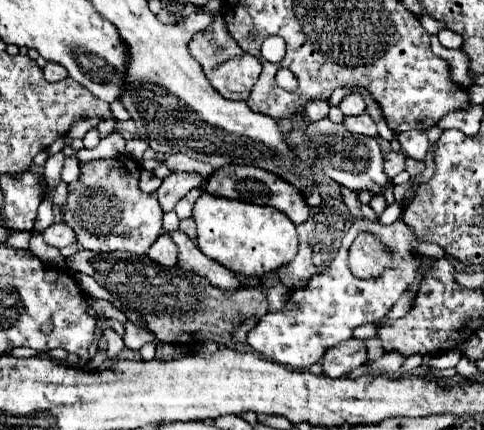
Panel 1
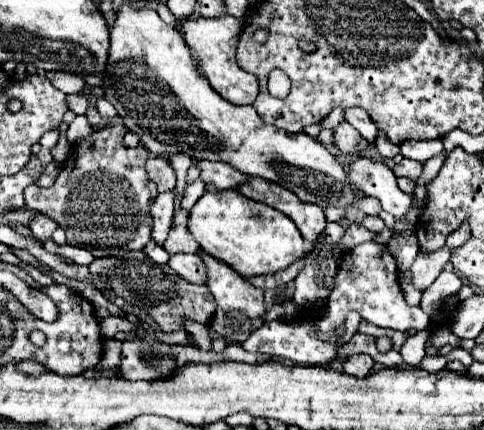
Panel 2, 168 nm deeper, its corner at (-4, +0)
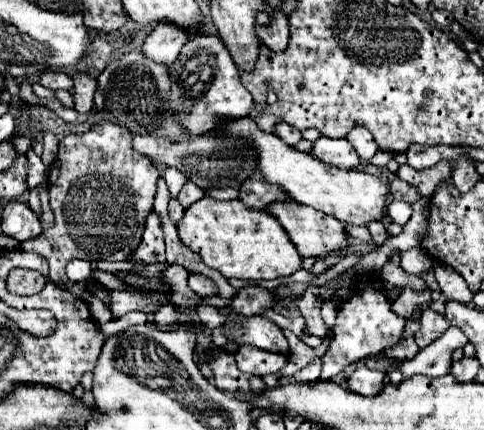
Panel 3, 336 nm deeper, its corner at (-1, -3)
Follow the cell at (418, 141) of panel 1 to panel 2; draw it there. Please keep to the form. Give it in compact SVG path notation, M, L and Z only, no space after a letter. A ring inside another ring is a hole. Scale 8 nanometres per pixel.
M406 140L400 146L400 152L404 158L426 162L428 158L442 152L442 140Z

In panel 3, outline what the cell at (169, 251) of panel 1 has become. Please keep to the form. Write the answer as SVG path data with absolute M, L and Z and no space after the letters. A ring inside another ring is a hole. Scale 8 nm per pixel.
M191 273L191 275L189 275L189 287L191 287L199 297L213 297L213 295L219 295L217 285L215 285L209 277L199 275L199 273Z

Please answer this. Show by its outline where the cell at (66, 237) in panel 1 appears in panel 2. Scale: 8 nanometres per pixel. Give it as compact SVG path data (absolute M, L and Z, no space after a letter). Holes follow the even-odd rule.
M38 216L30 222L30 230L38 240L48 240L56 228L58 228L58 224L50 218L44 218L44 216Z

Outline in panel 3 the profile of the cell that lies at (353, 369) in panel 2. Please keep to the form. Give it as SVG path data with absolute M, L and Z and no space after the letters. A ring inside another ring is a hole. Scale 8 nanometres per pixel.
M359 365L351 377L347 379L347 387L353 391L353 393L359 393L363 397L375 397L381 393L385 385L385 373L381 371L375 371L375 369L369 369L365 365Z

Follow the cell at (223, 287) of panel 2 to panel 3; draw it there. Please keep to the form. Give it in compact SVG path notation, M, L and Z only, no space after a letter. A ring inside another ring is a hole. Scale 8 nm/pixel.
M259 315L249 317L245 321L245 325L243 323L225 323L223 329L225 329L225 335L229 341L253 345L263 351L285 353L285 357L289 355L289 343L283 337L281 329L275 323L271 323Z

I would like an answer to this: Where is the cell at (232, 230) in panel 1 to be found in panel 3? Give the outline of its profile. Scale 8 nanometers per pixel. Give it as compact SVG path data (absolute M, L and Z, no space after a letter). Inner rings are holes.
M205 195L185 209L177 233L207 267L219 271L225 279L277 279L301 269L301 255L279 221L263 211L247 209L241 201L217 201Z

